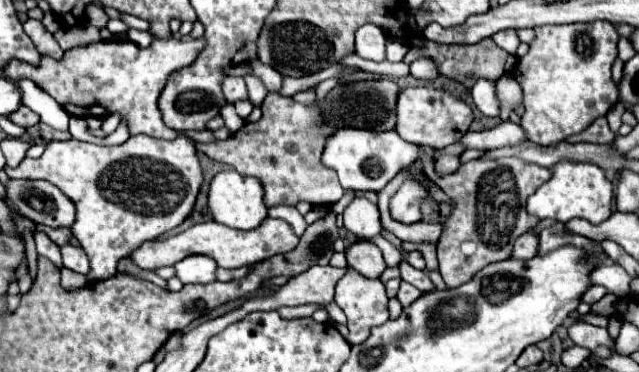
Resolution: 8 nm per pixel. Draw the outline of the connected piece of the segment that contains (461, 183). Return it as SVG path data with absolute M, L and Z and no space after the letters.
M420 147L420 151L422 155L418 155L418 161L424 165L424 173L432 181L436 181L436 185L456 203L438 239L440 275L448 289L456 289L458 285L470 281L488 263L510 259L514 241L522 233L534 229L540 223L538 217L526 213L526 197L532 195L536 187L546 183L552 171L546 167L538 167L534 163L532 165L522 163L520 159L514 157L502 159L480 157L464 163L452 175L438 175L434 171L436 163L434 149Z

